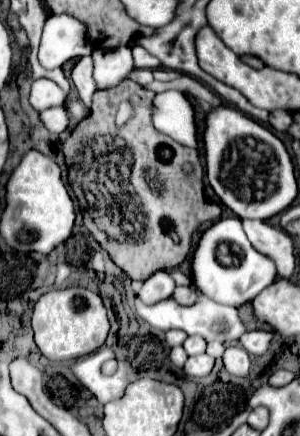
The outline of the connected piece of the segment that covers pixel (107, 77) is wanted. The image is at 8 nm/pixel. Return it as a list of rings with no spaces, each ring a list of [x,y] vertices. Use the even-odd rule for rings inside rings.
[[[117,47],[117,49],[95,49],[91,53],[93,59],[93,77],[97,89],[111,89],[121,81],[129,79],[135,71],[135,63],[131,57],[131,47]]]

